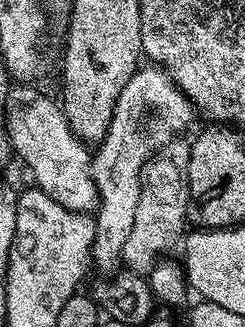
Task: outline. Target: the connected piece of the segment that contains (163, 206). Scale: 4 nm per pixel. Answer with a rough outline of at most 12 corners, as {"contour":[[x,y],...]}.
{"contour":[[189,143],[141,171],[124,266],[148,273],[186,230]]}

